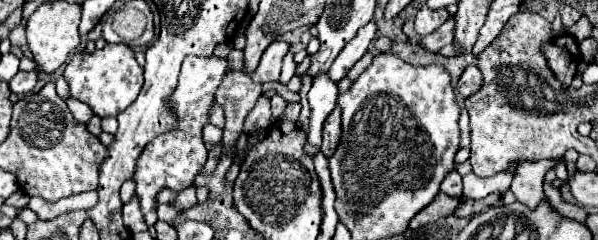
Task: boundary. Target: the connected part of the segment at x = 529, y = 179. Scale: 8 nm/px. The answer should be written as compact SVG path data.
M540 160L540 162L524 162L516 168L510 190L514 192L518 202L522 202L530 210L534 210L544 200L542 182L544 182L544 174L552 168L552 164L556 164L556 162Z

